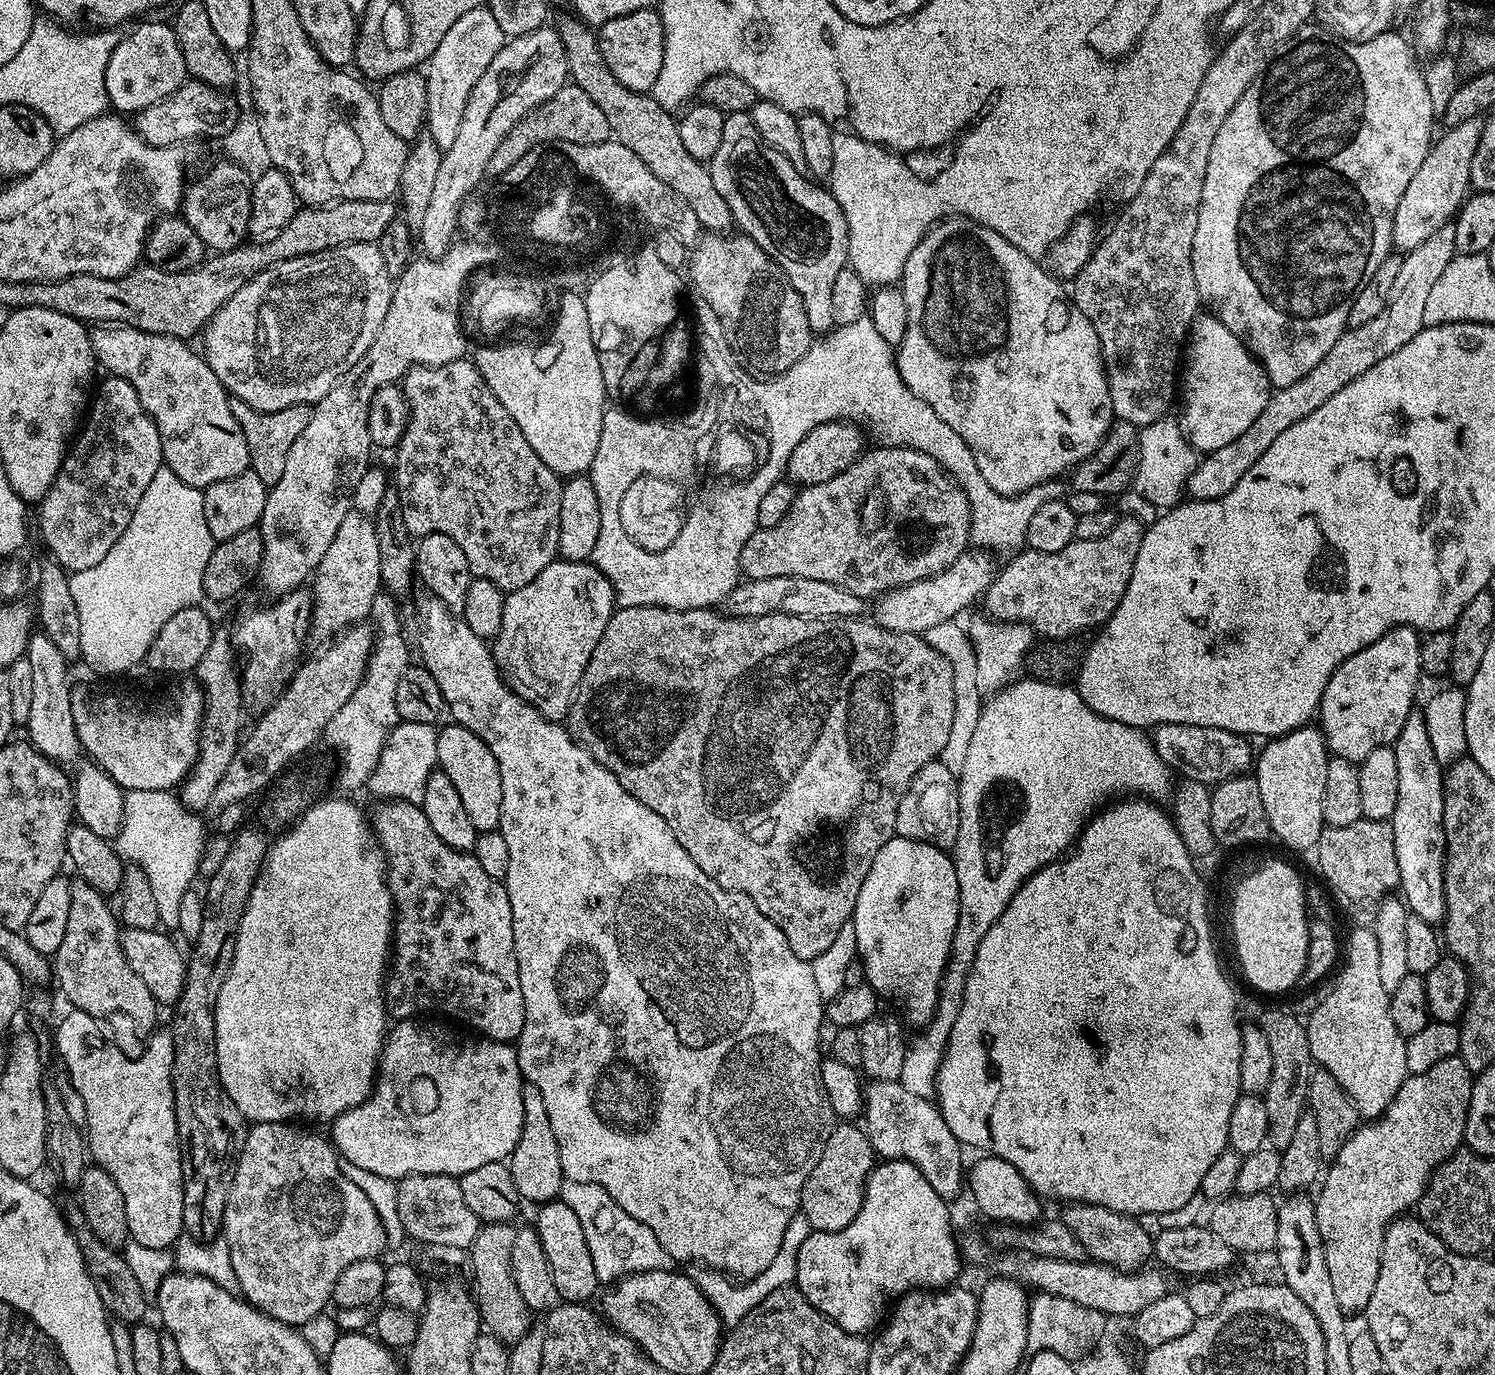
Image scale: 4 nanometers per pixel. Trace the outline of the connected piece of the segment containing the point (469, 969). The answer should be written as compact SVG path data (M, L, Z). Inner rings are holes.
M385 799L383 802L377 803L376 813L371 813L370 823L373 832L376 833L376 840L380 844L380 850L384 854L384 863L386 865L386 879L388 881L388 889L392 895L392 907L394 909L394 931L392 934L392 951L390 953L390 971L387 973L384 982L384 1002L385 1005L397 1008L398 1011L404 1012L400 1014L416 1014L412 1012L432 1012L437 1008L438 1011L444 1012L448 1008L448 1012L456 1020L461 1020L464 1024L469 1024L473 1028L473 1033L479 1034L486 1040L503 1040L505 1042L515 1042L520 1039L522 1034L522 1022L526 1022L526 1002L522 998L522 982L520 981L520 967L518 966L518 958L516 957L516 947L514 946L514 922L510 914L510 898L508 892L504 888L503 883L494 878L490 878L490 874L486 874L486 870L482 870L482 862L478 862L478 858L472 852L459 852L450 846L446 846L446 842L442 842L442 838L438 838L438 834L434 834L433 828L430 827L430 821L427 820L424 809L419 804L412 804L409 801Z

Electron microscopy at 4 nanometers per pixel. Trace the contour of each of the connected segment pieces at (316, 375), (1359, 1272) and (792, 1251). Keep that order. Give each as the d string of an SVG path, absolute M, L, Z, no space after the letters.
M379 243L342 245L340 248L328 249L325 252L284 260L281 264L276 264L273 268L258 273L250 282L246 282L246 286L242 286L242 290L235 292L214 313L202 332L202 337L204 336L202 355L207 360L210 370L214 370L214 374L218 374L224 389L235 399L246 402L246 406L250 406L254 410L277 412L286 410L295 404L309 406L317 404L326 394L330 394L332 387L352 369L354 362L358 362L358 358L362 358L362 354L366 354L366 350L370 350L370 346L382 326L382 318L386 318L386 310L390 310L393 287L394 280L388 275Z
M1454 1055L1450 1058L1442 1058L1442 1062L1430 1066L1430 1070L1426 1070L1422 1074L1409 1074L1402 1082L1402 1086L1398 1090L1398 1094L1394 1094L1394 1102L1390 1102L1390 1106L1386 1106L1386 1110L1381 1116L1377 1116L1374 1120L1361 1123L1356 1131L1351 1132L1344 1139L1342 1150L1338 1150L1338 1154L1331 1157L1329 1166L1323 1173L1322 1179L1319 1181L1318 1189L1320 1193L1314 1196L1316 1206L1316 1217L1318 1218L1318 1234L1322 1234L1322 1250L1324 1251L1324 1261L1326 1262L1326 1270L1330 1270L1330 1279L1334 1285L1334 1294L1338 1301L1338 1306L1342 1306L1342 1310L1346 1314L1363 1313L1364 1307L1370 1302L1370 1294L1374 1294L1374 1282L1378 1282L1378 1270L1380 1269L1380 1259L1382 1258L1382 1242L1384 1241L1384 1231L1392 1225L1392 1221L1411 1213L1413 1209L1419 1205L1422 1194L1428 1188L1428 1181L1431 1180L1433 1172L1437 1168L1447 1165L1448 1159L1456 1152L1456 1147L1464 1144L1464 1131L1466 1130L1466 1118L1470 1110L1470 1094L1472 1093L1472 1081L1474 1079L1473 1069L1466 1066L1466 1062L1460 1055Z
M798 1211L794 1218L790 1218L790 1226L786 1226L786 1234L782 1234L782 1244L778 1246L778 1254L770 1261L770 1266L754 1278L743 1282L734 1282L733 1277L724 1275L723 1272L717 1272L714 1268L701 1267L698 1274L695 1273L694 1279L696 1285L702 1290L704 1297L712 1303L712 1308L717 1316L725 1325L731 1326L742 1322L766 1294L774 1294L774 1290L789 1287L795 1281L796 1271L798 1270L798 1250L802 1250L802 1242L812 1233L810 1222L807 1221L806 1214Z

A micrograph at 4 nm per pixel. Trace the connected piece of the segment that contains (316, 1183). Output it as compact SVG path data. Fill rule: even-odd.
M266 1122L265 1124L252 1124L247 1129L244 1137L244 1144L240 1148L240 1157L236 1160L234 1178L230 1182L230 1194L226 1198L226 1210L224 1211L224 1227L222 1229L222 1239L228 1244L230 1250L230 1262L234 1266L236 1275L236 1288L239 1295L247 1300L249 1304L265 1312L267 1316L272 1316L278 1322L293 1326L302 1326L310 1322L310 1318L321 1315L325 1311L324 1307L329 1307L334 1282L338 1282L338 1274L350 1266L350 1262L359 1260L377 1259L386 1245L384 1227L380 1221L380 1216L370 1206L370 1200L366 1194L348 1176L347 1171L341 1166L342 1162L338 1157L335 1148L327 1139L324 1140L316 1132L307 1132L304 1128L295 1128L297 1125L292 1122Z

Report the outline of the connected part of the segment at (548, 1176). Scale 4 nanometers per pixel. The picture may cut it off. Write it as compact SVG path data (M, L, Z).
M527 1082L522 1086L522 1134L518 1134L518 1146L514 1146L507 1166L514 1178L514 1186L518 1186L521 1201L528 1203L529 1200L532 1206L539 1206L559 1197L564 1171L562 1158L558 1158L558 1141L554 1139L542 1093Z

